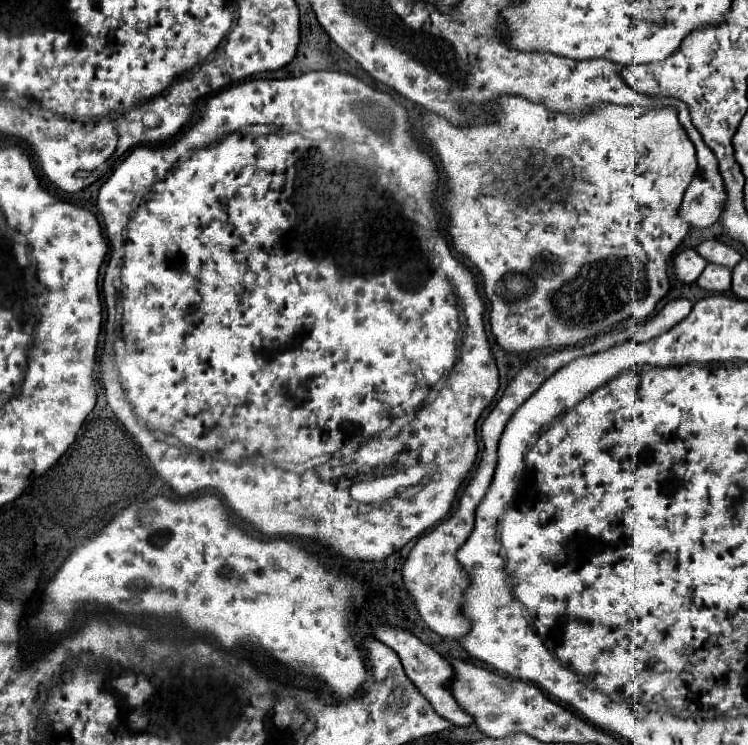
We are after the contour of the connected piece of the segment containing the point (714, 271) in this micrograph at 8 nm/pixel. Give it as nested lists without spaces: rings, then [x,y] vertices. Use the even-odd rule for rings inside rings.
[[[708,263],[704,273],[698,277],[698,285],[706,291],[712,293],[724,293],[730,291],[732,285],[732,271],[724,265],[716,265],[716,263]]]

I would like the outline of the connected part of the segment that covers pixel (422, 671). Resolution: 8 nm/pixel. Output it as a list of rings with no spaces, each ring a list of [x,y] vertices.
[[[380,625],[374,629],[374,635],[378,641],[382,641],[384,645],[388,645],[390,649],[396,651],[396,655],[400,657],[402,665],[404,665],[404,671],[408,675],[408,679],[420,689],[420,693],[432,703],[434,711],[440,713],[440,717],[448,719],[450,723],[458,725],[458,727],[466,727],[466,725],[472,725],[474,719],[472,715],[468,715],[464,709],[460,709],[460,705],[456,703],[456,699],[452,697],[450,693],[450,683],[454,681],[454,669],[452,665],[442,657],[438,655],[432,647],[424,645],[418,637],[414,637],[410,631],[402,631],[402,629],[392,629],[392,627],[386,627],[386,625]]]

